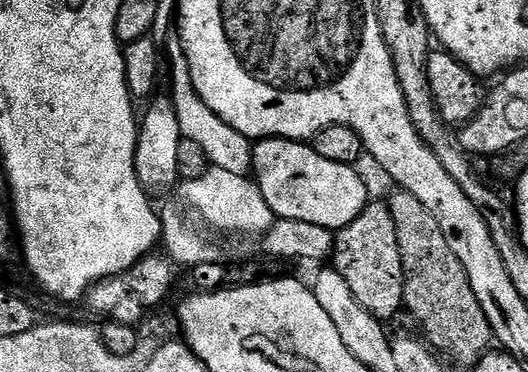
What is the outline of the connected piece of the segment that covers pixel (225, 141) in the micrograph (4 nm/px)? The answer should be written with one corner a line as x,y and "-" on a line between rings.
172,39
167,42
166,48
170,55
172,69
172,93
170,93
175,113
178,117
183,138
198,143
204,149
209,162
218,168
225,169
235,175
247,177
252,170
252,148
251,140
244,135
238,134
232,126
226,125
221,118
202,100
199,91
196,90
193,76
189,73
189,63
186,61
184,51
181,49
179,40

